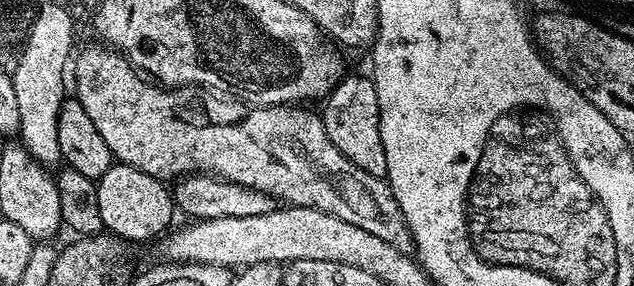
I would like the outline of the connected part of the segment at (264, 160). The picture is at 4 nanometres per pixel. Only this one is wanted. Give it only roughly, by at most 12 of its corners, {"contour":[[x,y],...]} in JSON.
{"contour":[[108,46],[71,76],[114,161],[196,173],[413,237],[388,183],[305,106],[146,79]]}

